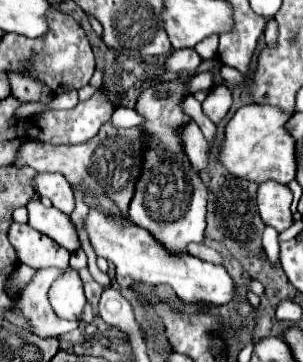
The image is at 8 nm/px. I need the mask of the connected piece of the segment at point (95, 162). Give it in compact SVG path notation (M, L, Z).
M106 122L100 132L82 144L74 146L54 146L54 144L34 144L28 142L20 148L20 158L16 166L32 166L36 172L60 172L68 178L70 184L82 184L96 196L110 198L122 216L128 214L130 200L136 190L136 182L142 174L144 152L148 148L148 134L144 128L134 126L130 130L120 130Z

